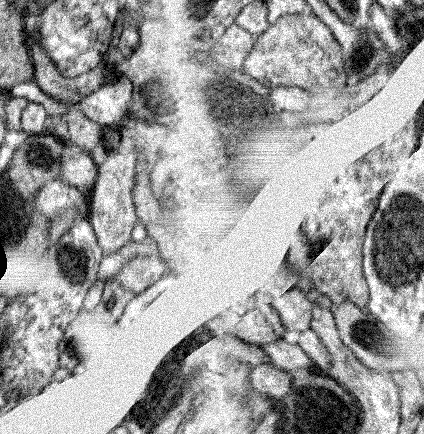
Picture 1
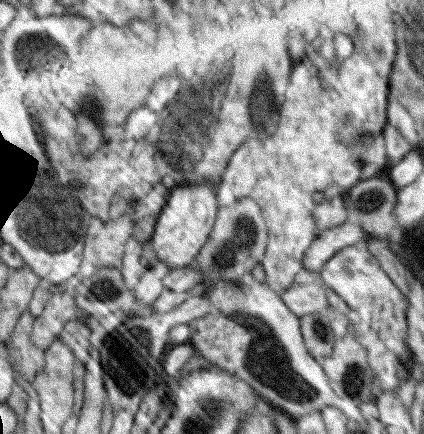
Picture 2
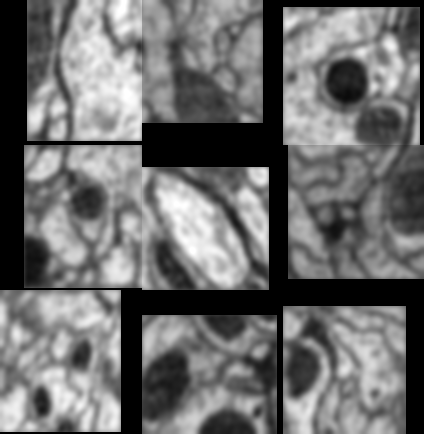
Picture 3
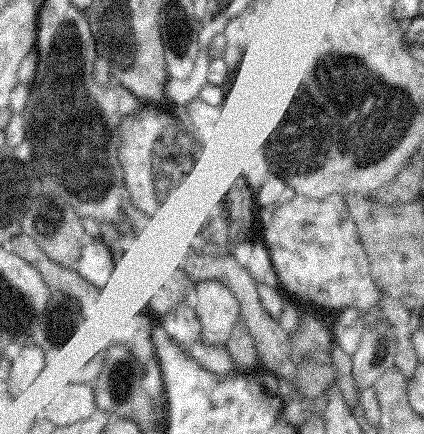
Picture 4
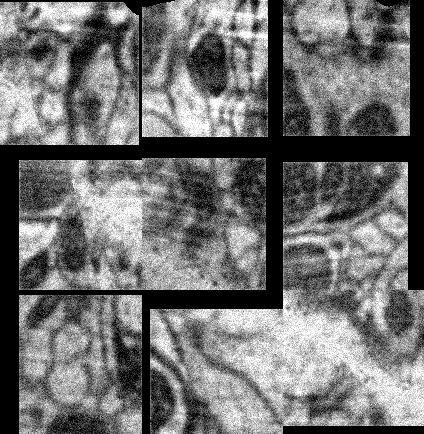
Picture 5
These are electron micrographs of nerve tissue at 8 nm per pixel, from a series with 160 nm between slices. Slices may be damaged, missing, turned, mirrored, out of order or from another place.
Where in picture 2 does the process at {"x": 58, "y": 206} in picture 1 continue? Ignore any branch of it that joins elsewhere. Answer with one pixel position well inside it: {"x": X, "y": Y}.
{"x": 346, "y": 235}

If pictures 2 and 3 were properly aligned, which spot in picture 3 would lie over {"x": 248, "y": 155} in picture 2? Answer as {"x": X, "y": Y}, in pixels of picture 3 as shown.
{"x": 144, "y": 172}

